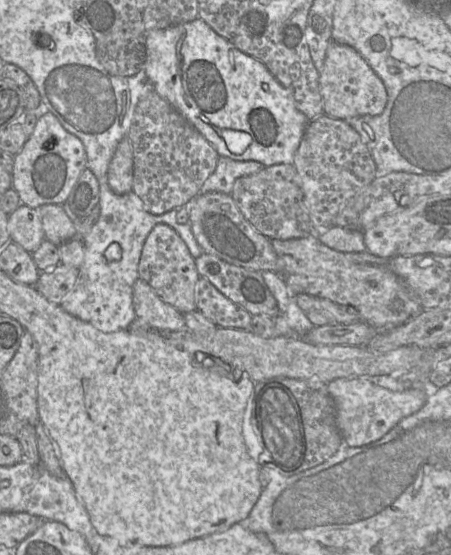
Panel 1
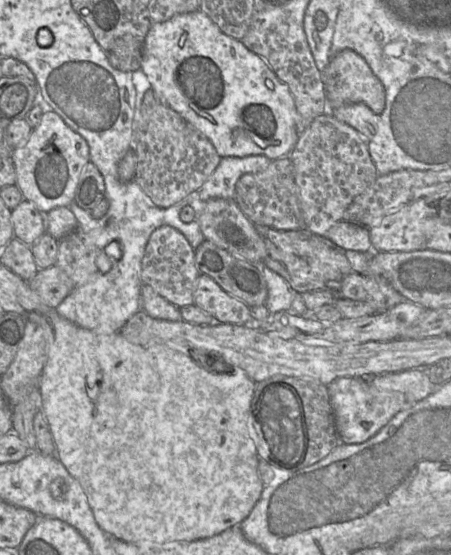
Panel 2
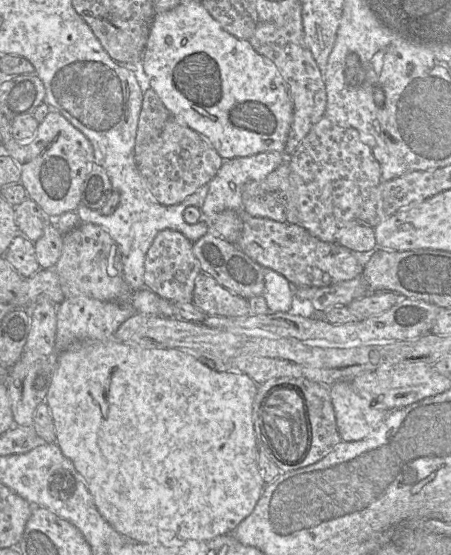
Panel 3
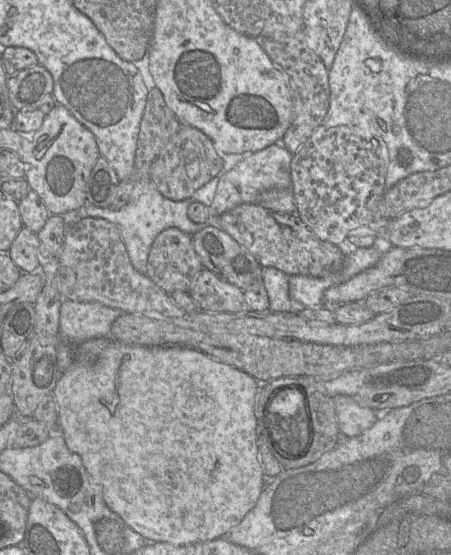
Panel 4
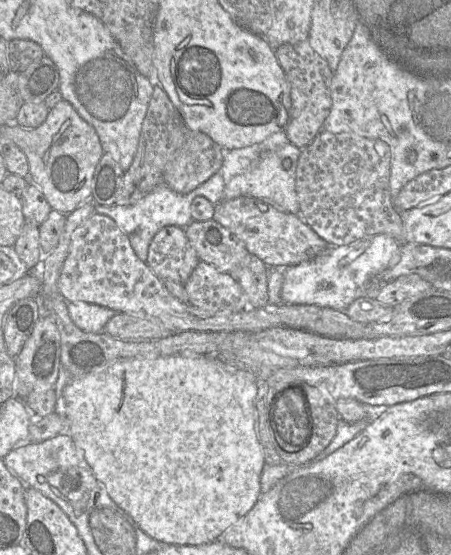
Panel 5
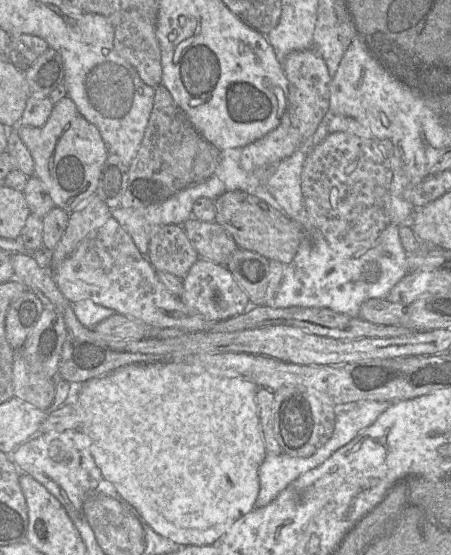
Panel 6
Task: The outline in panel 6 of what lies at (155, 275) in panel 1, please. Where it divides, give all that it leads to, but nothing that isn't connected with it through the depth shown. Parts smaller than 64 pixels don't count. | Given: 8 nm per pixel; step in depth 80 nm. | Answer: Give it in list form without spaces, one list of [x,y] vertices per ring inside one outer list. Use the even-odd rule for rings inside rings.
[[[167,224],[152,236],[147,258],[156,271],[183,278],[199,255],[181,225]]]

